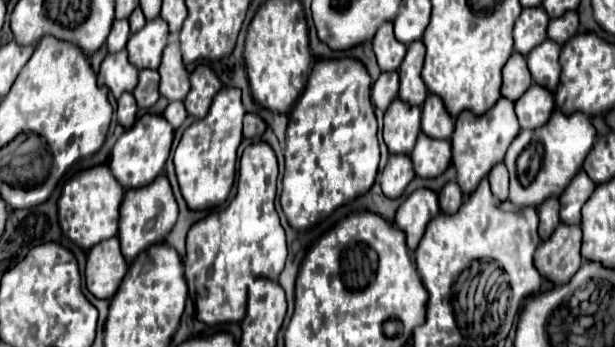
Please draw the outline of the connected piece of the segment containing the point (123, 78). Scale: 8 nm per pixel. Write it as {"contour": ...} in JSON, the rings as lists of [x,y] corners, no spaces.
{"contour":[[[126,51],[106,55],[98,75],[100,75],[100,81],[112,91],[116,99],[124,91],[132,91],[138,83],[138,69],[128,61]]]}

